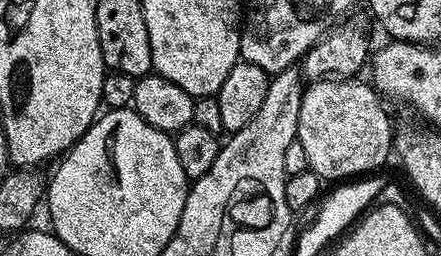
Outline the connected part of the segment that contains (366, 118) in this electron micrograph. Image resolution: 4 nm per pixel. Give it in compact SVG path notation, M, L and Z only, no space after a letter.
M317 79L313 85L301 94L299 107L299 127L297 141L303 143L303 151L307 154L307 163L313 172L330 183L342 179L357 179L362 175L372 174L395 149L395 128L389 122L389 113L385 110L386 102L372 84L361 82L361 79Z

